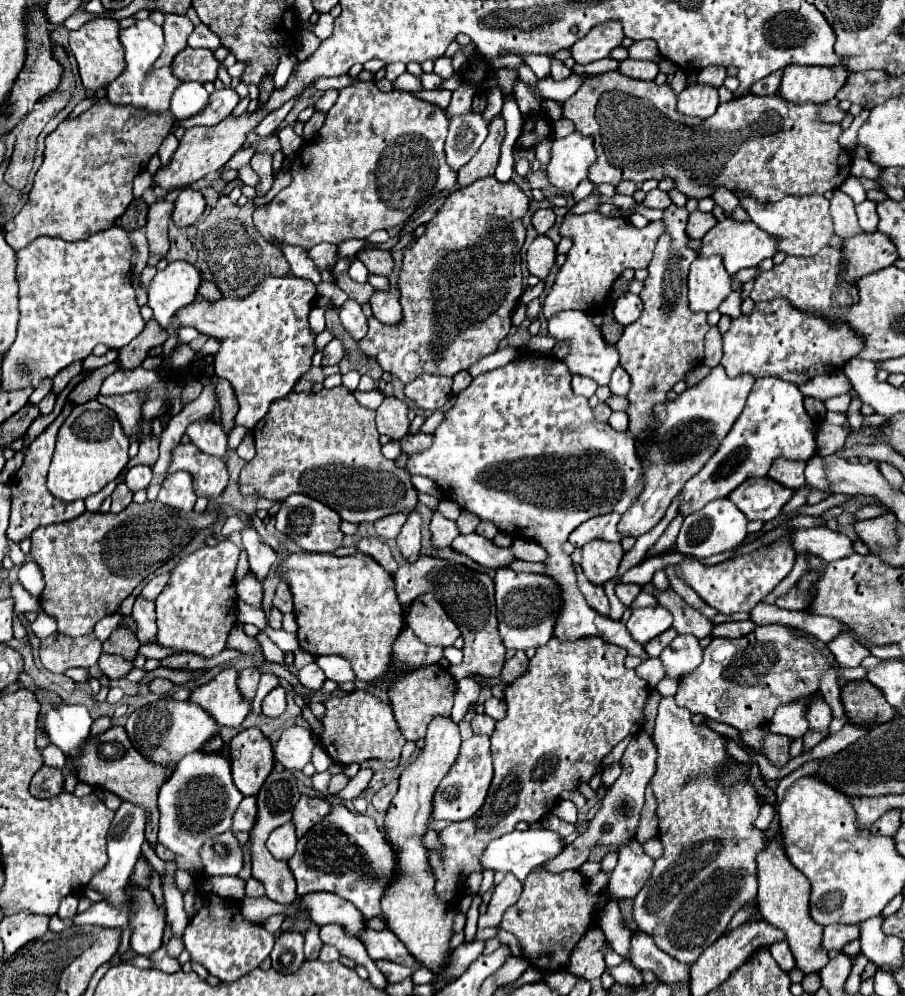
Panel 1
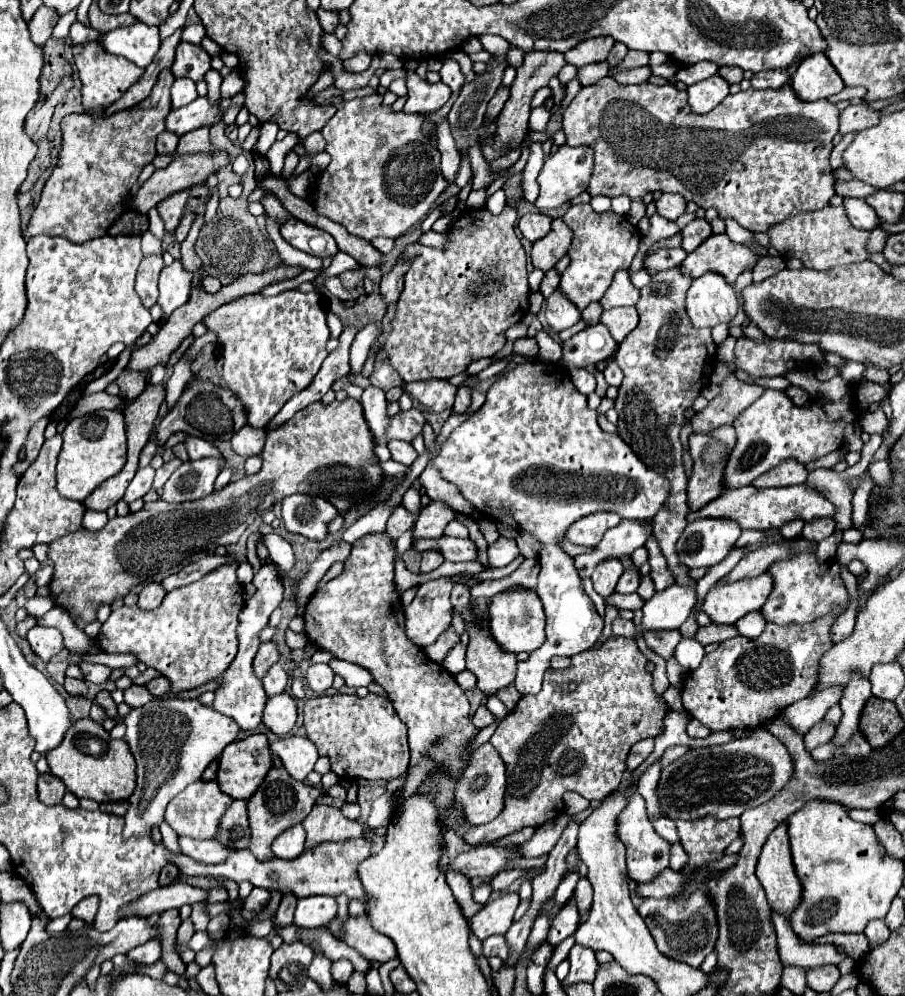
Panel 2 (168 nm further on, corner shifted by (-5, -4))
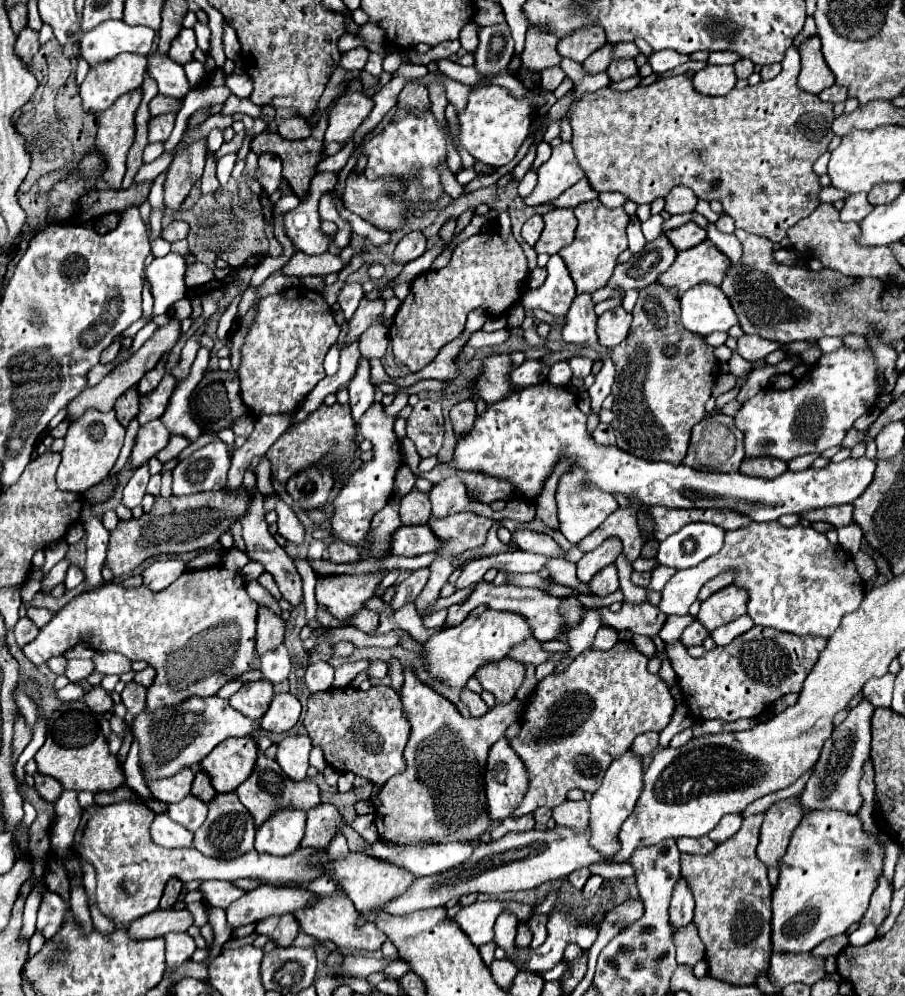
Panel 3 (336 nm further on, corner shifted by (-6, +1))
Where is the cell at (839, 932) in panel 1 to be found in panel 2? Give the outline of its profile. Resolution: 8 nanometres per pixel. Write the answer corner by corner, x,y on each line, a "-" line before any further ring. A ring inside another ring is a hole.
772,912
772,920
778,936
778,954
782,964
794,964
808,970
824,964
837,966
844,960
844,955
837,951
836,944
800,944
790,924
786,924
780,914

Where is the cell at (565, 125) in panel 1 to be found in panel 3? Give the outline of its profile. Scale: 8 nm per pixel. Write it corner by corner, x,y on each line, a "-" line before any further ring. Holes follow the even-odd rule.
539,141
539,143
537,143
537,155
535,155
535,161
533,161
531,169
541,167
549,157
551,157
551,145
549,145
547,141

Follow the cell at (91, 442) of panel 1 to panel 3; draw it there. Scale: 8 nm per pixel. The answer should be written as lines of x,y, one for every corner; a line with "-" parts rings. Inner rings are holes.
89,409
85,415
75,419
69,425
69,431
65,435
65,447
61,451
61,465
57,471
57,485
61,491
71,491
71,493
85,493
87,489
99,485
115,465
119,451
123,447
123,437
125,429
119,425
115,411
95,411

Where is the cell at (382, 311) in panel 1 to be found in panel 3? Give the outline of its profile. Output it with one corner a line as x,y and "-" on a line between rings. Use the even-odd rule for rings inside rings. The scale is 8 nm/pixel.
421,231
407,233
395,247
395,261
397,263
409,263
425,253
425,235

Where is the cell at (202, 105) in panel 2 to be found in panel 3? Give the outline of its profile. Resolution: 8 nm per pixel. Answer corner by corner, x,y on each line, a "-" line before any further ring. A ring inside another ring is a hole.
157,93
151,103
149,103
149,113
151,117
155,115
163,115
163,113
169,113
169,111
179,111
179,101
175,97
167,97
167,95
161,95

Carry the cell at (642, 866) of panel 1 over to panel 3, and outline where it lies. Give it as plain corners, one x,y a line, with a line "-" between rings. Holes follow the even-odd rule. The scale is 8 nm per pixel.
681,877
675,885
675,891
673,891
673,897
671,897
671,925
675,929
681,929
681,927
687,927
693,919
693,897
691,897
691,891
687,889
687,883
685,879

